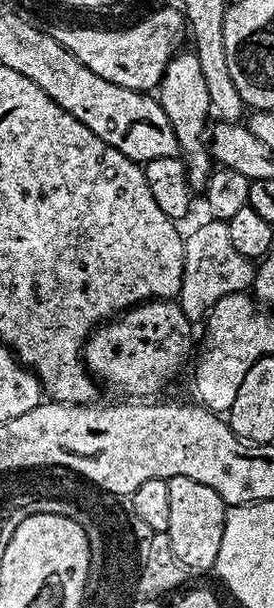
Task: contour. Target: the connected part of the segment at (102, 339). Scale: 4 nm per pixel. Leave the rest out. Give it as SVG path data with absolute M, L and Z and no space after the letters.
M152 299L122 312L121 317L98 326L83 345L83 366L91 372L92 379L103 383L119 397L153 397L162 387L167 387L179 375L183 366L188 366L193 355L193 325L180 309L178 302L169 299Z

